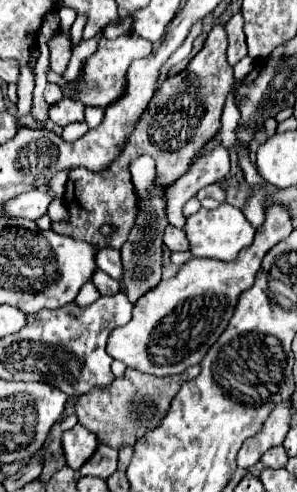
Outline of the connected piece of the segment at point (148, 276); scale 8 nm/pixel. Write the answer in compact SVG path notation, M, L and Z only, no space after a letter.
M141 155L133 159L129 165L131 181L137 193L137 207L135 207L135 223L129 231L125 245L121 247L121 261L123 261L123 277L121 277L121 291L127 295L129 303L135 305L139 297L159 285L161 281L161 255L163 255L163 231L169 225L165 217L165 189L155 185L155 161L149 155Z

